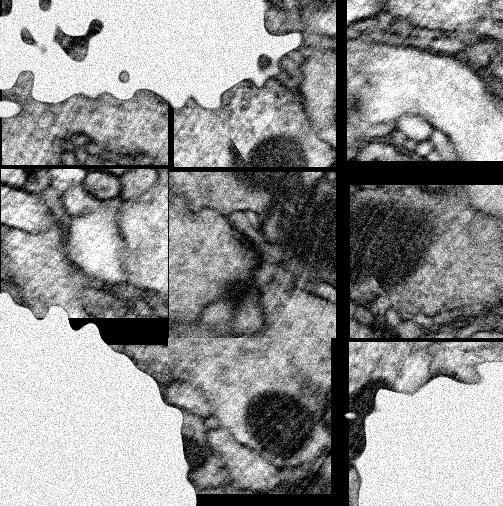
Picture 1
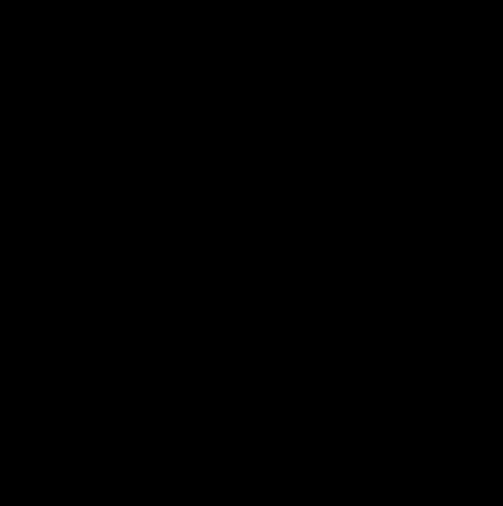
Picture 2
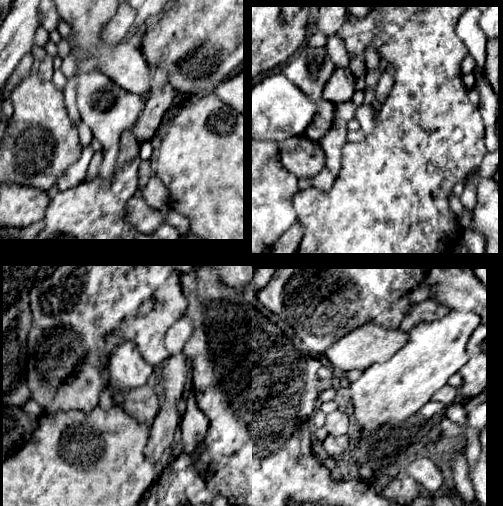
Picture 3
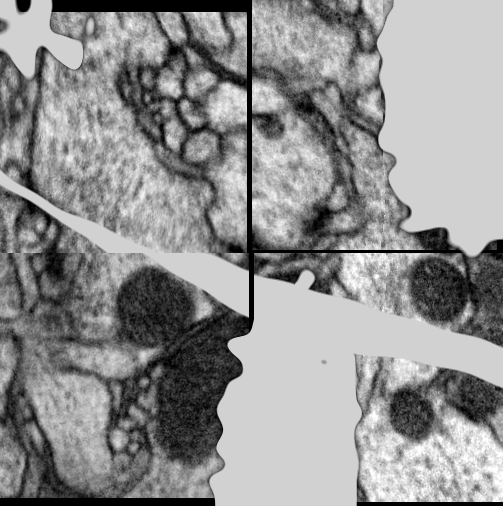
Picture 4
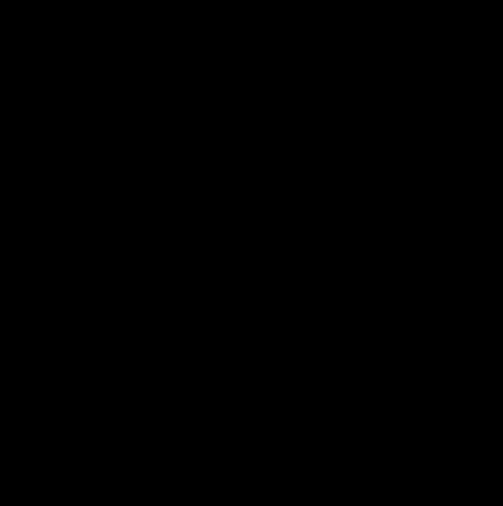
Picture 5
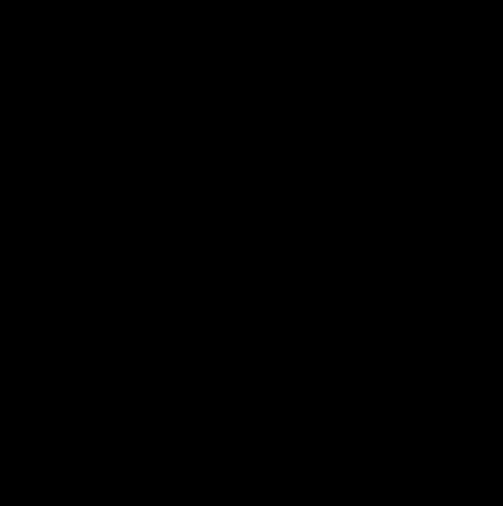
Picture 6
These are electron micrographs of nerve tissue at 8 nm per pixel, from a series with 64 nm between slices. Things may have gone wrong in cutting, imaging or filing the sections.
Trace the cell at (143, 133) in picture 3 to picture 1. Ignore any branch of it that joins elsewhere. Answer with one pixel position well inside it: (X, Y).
(97, 300)

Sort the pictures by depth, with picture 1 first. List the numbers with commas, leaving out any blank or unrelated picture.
1, 4, 3

